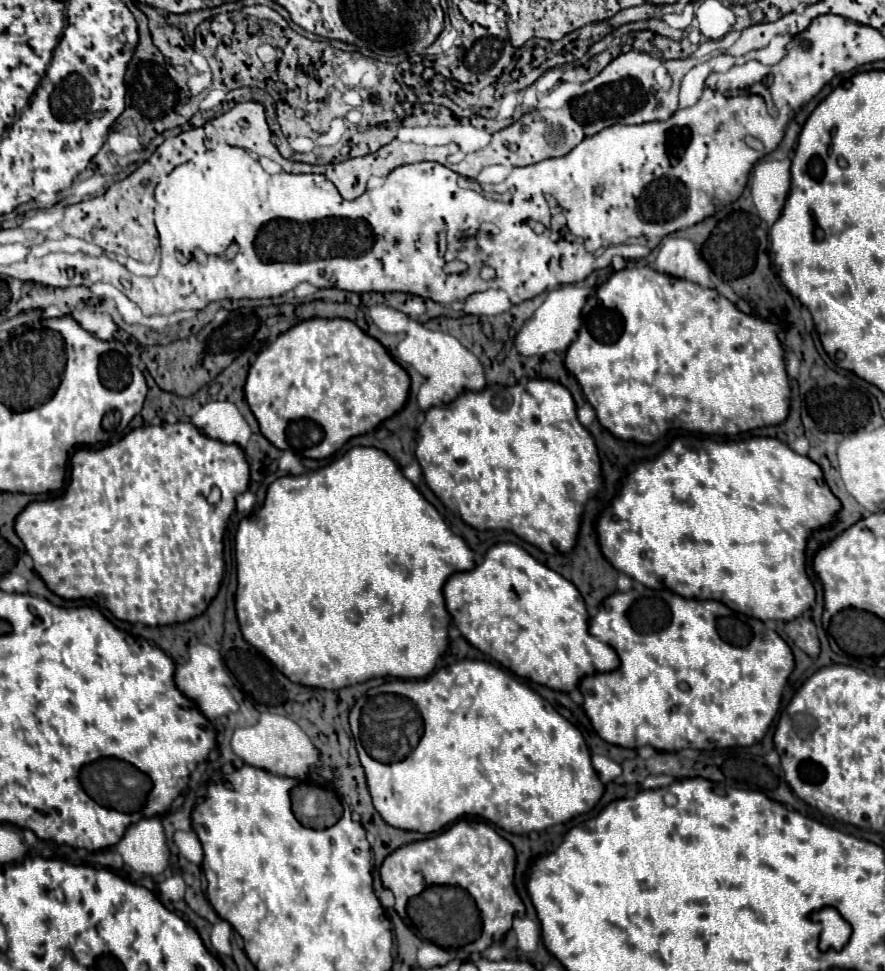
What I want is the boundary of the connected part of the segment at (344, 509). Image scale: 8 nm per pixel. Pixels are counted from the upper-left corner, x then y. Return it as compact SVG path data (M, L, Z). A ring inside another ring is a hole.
M352 447L346 455L332 461L308 475L286 475L276 479L266 493L266 501L258 513L240 521L236 533L236 615L244 639L262 651L290 681L318 687L318 689L342 689L356 683L364 683L374 677L400 677L422 679L436 669L438 659L449 647L448 630L452 617L444 607L442 587L446 579L456 571L470 571L474 567L474 551L468 543L454 535L444 523L442 515L430 505L418 489L404 477L400 465L384 451L374 447Z

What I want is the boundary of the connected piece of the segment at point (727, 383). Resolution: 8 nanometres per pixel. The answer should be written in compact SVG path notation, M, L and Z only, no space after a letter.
M632 267L632 269L622 269L614 275L608 277L608 281L604 281L598 289L596 295L592 295L586 305L584 305L584 325L578 331L576 341L570 345L570 349L566 351L566 367L570 373L574 373L574 377L578 379L586 399L590 401L590 405L596 409L598 421L618 439L626 439L626 441L636 441L640 445L650 445L656 439L664 437L670 429L684 429L684 431L696 431L707 436L730 435L738 436L744 431L756 429L756 427L768 427L768 425L780 425L786 421L788 413L790 413L790 381L788 381L788 373L786 373L786 359L784 359L784 347L778 339L780 331L786 331L786 323L782 321L774 321L770 317L760 317L756 313L742 313L736 303L732 303L730 299L722 297L716 289L704 289L698 283L688 283L684 279L672 279L652 267Z

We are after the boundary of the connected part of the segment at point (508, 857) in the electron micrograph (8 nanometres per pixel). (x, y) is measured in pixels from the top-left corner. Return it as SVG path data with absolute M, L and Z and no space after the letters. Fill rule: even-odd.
M460 819L456 821L454 825L450 825L448 829L444 829L442 833L430 837L430 839L424 839L424 841L416 841L416 843L410 843L410 845L404 845L400 849L396 849L392 855L388 855L380 867L380 875L382 875L382 883L386 889L390 889L396 897L396 905L394 909L404 917L406 915L406 903L410 897L416 897L424 891L424 887L428 885L458 885L462 889L466 889L476 905L480 907L482 911L482 923L484 923L484 929L482 929L482 935L478 941L474 941L472 945L466 947L466 951L472 951L472 953L484 953L490 945L494 943L500 943L504 939L504 935L510 931L512 927L512 913L520 913L524 917L526 913L526 907L514 887L514 869L516 869L516 851L514 847L504 839L500 837L488 823L484 821L474 821L474 819Z

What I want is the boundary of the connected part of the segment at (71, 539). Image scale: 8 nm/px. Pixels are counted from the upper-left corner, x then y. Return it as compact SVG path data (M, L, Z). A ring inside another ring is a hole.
M176 423L176 425L146 425L130 431L124 439L120 439L114 445L108 445L98 451L86 451L80 449L72 457L72 473L70 473L70 485L62 497L50 499L50 501L34 501L30 503L18 517L16 517L16 533L24 541L28 555L34 559L36 573L46 581L46 585L60 595L62 599L90 599L96 605L108 609L114 617L120 621L130 623L146 623L146 625L172 625L172 623L184 623L188 619L194 619L206 611L210 601L216 597L220 589L220 581L224 575L224 531L228 525L228 519L232 511L236 509L236 497L248 489L250 481L250 465L246 461L244 451L232 443L224 445L222 441L208 439L204 433L200 433L192 423ZM212 487L220 487L222 501L216 505L208 503L208 495Z

